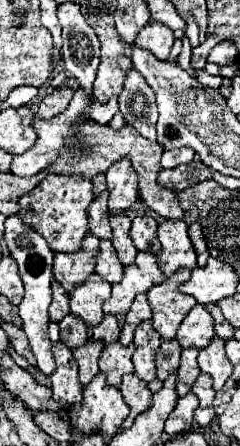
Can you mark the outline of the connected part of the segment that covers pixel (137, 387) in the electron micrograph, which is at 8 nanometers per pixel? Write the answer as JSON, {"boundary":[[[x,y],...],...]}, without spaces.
{"boundary":[[[126,374],[124,376],[124,380],[120,384],[120,392],[124,396],[124,402],[130,406],[130,414],[122,422],[122,428],[130,428],[134,418],[142,410],[148,410],[148,404],[152,402],[152,392],[148,390],[146,382],[140,380],[136,374]]]}

